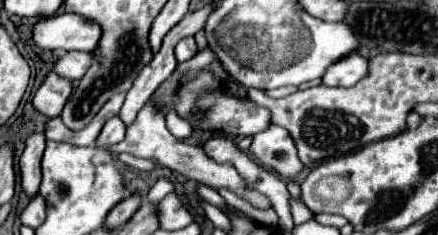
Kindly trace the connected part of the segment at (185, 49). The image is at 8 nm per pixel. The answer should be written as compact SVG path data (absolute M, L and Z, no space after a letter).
M186 37L186 39L182 39L182 41L174 47L174 55L176 55L176 61L178 61L178 63L188 61L190 57L194 57L194 55L196 55L194 37Z

